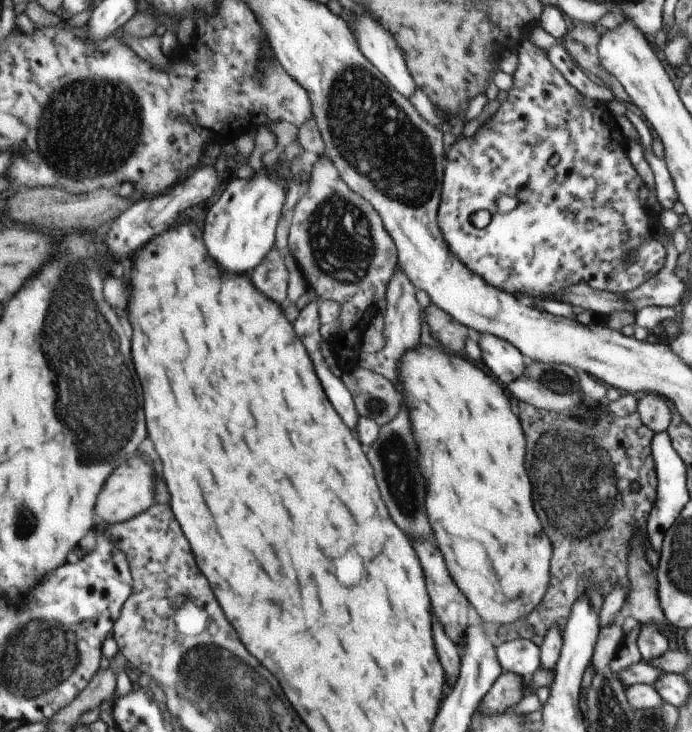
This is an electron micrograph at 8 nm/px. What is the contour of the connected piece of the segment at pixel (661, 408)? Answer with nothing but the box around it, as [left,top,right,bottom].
[635,392,670,433]

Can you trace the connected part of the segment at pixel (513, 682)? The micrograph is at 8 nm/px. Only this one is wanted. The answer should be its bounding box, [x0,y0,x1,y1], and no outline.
[479,671,526,715]

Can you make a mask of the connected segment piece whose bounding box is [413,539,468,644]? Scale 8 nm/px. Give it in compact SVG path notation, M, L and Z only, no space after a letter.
M423 539L413 540L413 550L415 550L415 554L417 554L419 562L421 562L423 574L425 574L425 586L427 586L427 594L429 594L429 600L431 600L431 608L433 608L437 620L441 622L445 634L458 644L468 626L467 599L461 594L461 591L449 576L442 554L437 550L433 540L427 539L425 542L423 542Z

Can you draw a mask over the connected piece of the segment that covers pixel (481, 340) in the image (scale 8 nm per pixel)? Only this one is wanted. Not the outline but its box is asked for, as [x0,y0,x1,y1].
[476,333,529,384]

